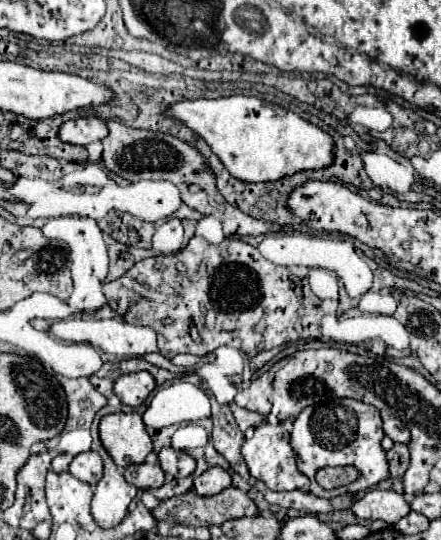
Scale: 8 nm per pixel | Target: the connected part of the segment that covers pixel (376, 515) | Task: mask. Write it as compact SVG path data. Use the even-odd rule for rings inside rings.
M393 489L389 491L367 491L363 497L353 501L351 511L361 519L383 519L387 523L397 523L401 517L409 515L411 507L405 497Z

